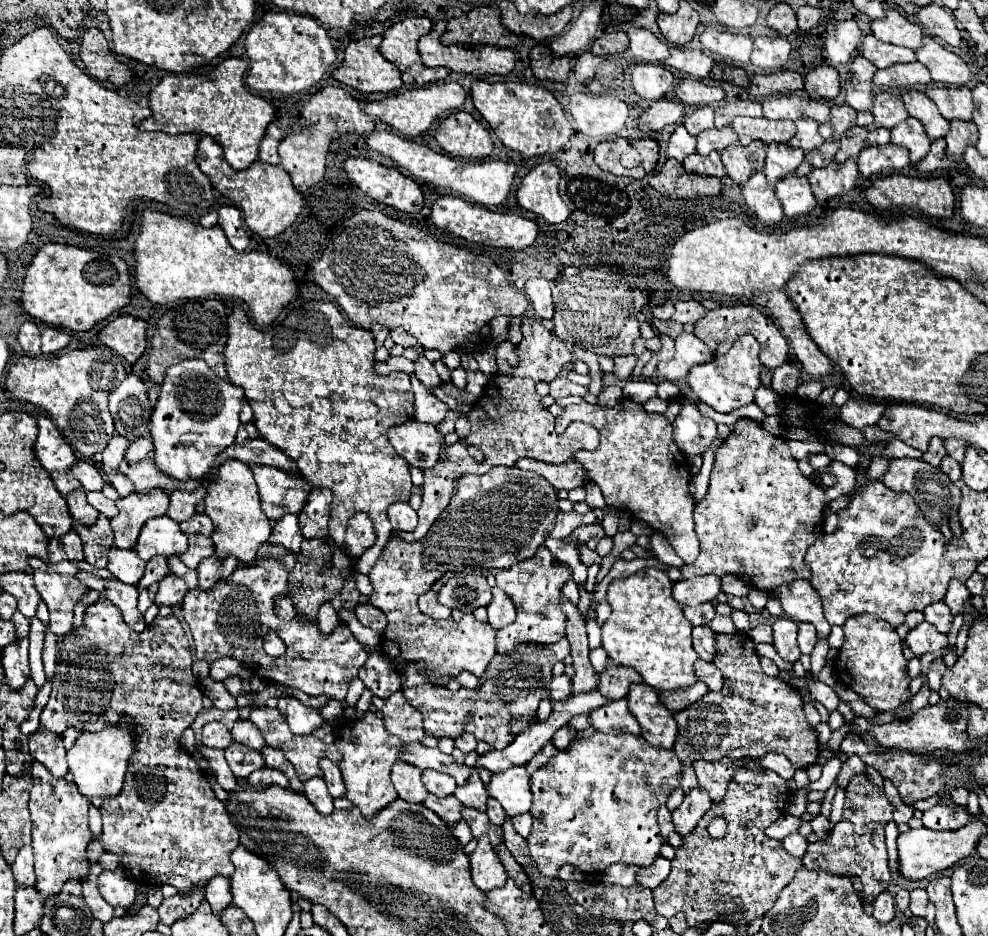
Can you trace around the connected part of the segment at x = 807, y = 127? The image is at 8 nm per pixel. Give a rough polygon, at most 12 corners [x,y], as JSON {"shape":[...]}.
{"shape":[[797,120],[791,146],[809,152],[825,142],[819,122]]}

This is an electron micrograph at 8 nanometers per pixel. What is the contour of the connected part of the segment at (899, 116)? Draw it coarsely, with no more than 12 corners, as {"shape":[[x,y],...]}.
{"shape":[[879,92],[871,114],[875,126],[895,128],[909,118],[901,98]]}

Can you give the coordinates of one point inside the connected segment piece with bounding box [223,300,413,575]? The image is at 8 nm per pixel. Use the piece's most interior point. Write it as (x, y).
(310, 380)

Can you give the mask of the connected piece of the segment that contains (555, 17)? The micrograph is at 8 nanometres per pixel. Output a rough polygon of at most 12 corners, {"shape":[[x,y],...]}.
{"shape":[[499,2],[501,20],[513,34],[535,40],[559,36],[573,6],[557,14],[519,14],[513,2]]}

